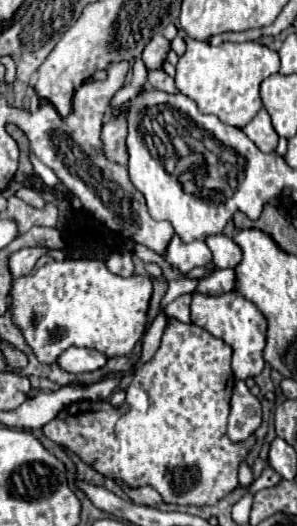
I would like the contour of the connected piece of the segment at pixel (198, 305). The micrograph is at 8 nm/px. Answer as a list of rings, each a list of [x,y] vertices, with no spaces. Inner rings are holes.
[[[191,292],[191,322],[201,326],[203,330],[209,330],[215,338],[221,338],[225,344],[233,348],[233,360],[231,368],[237,380],[255,378],[265,368],[263,350],[265,350],[265,334],[267,334],[267,322],[265,316],[249,302],[241,292],[225,292],[219,296],[209,296],[201,292]]]

